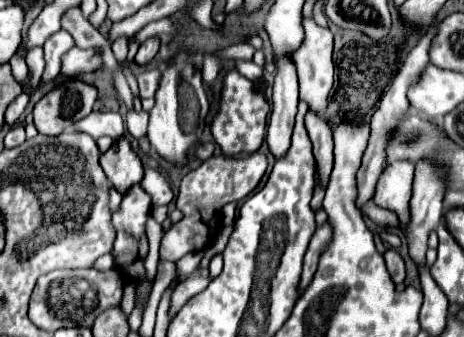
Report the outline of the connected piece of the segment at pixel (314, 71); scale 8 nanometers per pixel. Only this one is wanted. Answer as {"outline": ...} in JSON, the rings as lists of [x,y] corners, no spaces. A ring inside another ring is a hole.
{"outline":[[[303,17],[303,28],[306,30],[306,38],[292,54],[292,60],[298,70],[298,82],[300,82],[300,100],[304,100],[310,108],[310,112],[324,118],[328,108],[328,96],[334,86],[334,62],[332,62],[332,32],[328,28],[320,28],[314,20]]]}

